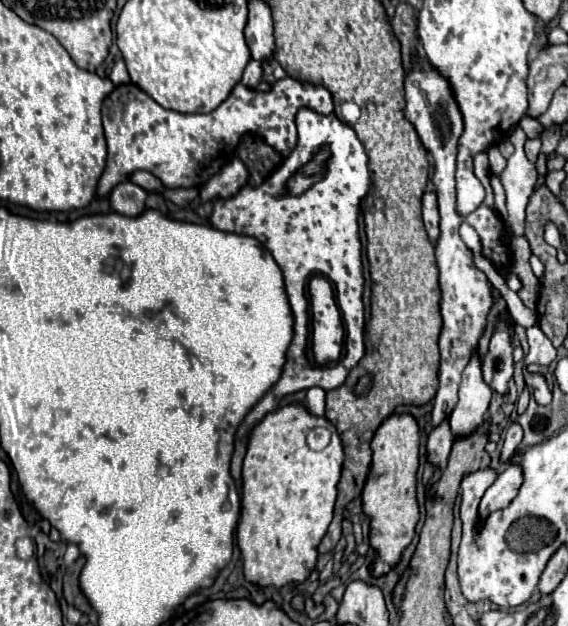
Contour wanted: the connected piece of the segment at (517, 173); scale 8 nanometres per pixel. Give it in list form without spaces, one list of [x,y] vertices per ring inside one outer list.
[[[516,126],[510,132],[508,140],[514,144],[516,150],[508,158],[508,164],[506,164],[504,172],[500,174],[500,180],[506,190],[506,206],[508,206],[506,228],[508,228],[510,238],[518,238],[524,234],[524,208],[536,186],[538,172],[536,172],[536,166],[532,162],[528,162],[528,158],[524,154],[526,136],[520,130],[520,126]]]

